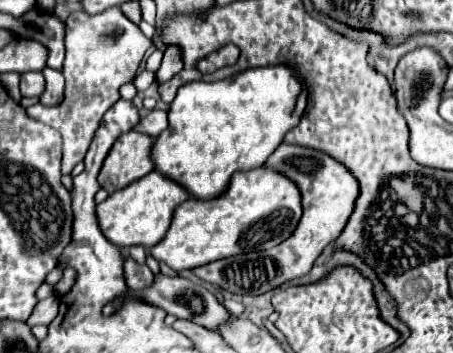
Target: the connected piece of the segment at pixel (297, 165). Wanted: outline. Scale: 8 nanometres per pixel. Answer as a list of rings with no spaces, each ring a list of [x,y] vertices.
[[[281,143],[265,165],[285,173],[297,183],[303,195],[303,217],[297,225],[297,231],[285,243],[269,251],[251,251],[193,269],[199,279],[213,283],[233,295],[261,295],[277,289],[285,281],[307,275],[321,251],[341,235],[359,197],[359,181],[355,175],[343,163],[335,161],[323,151]]]

